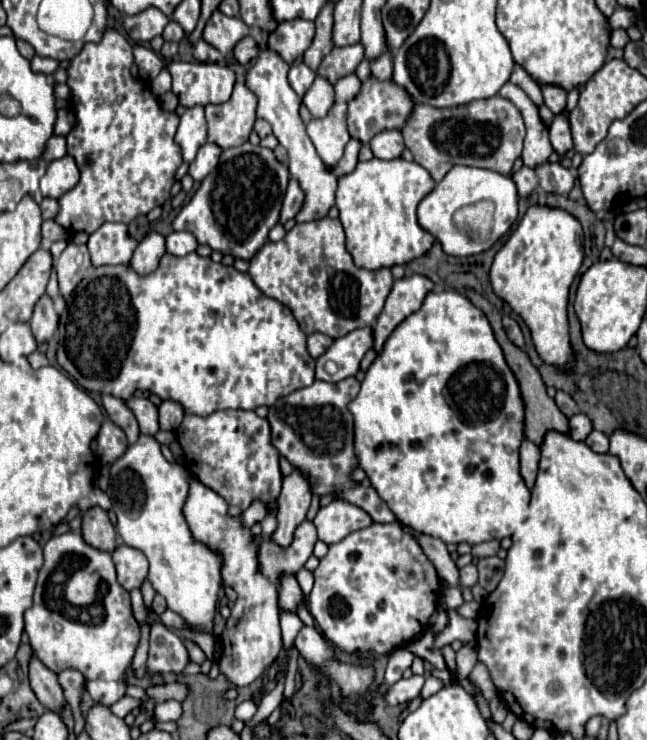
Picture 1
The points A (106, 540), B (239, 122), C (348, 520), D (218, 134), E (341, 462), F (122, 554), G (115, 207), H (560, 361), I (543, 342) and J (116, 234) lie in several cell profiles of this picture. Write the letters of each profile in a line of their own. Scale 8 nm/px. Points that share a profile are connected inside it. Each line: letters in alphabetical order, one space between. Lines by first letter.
A
B D
C
E
F
G
H I
J

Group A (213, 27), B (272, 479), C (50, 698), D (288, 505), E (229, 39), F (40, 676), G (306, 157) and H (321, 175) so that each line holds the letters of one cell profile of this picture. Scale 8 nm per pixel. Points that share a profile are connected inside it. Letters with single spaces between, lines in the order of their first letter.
A E
B
C F
D
G H

